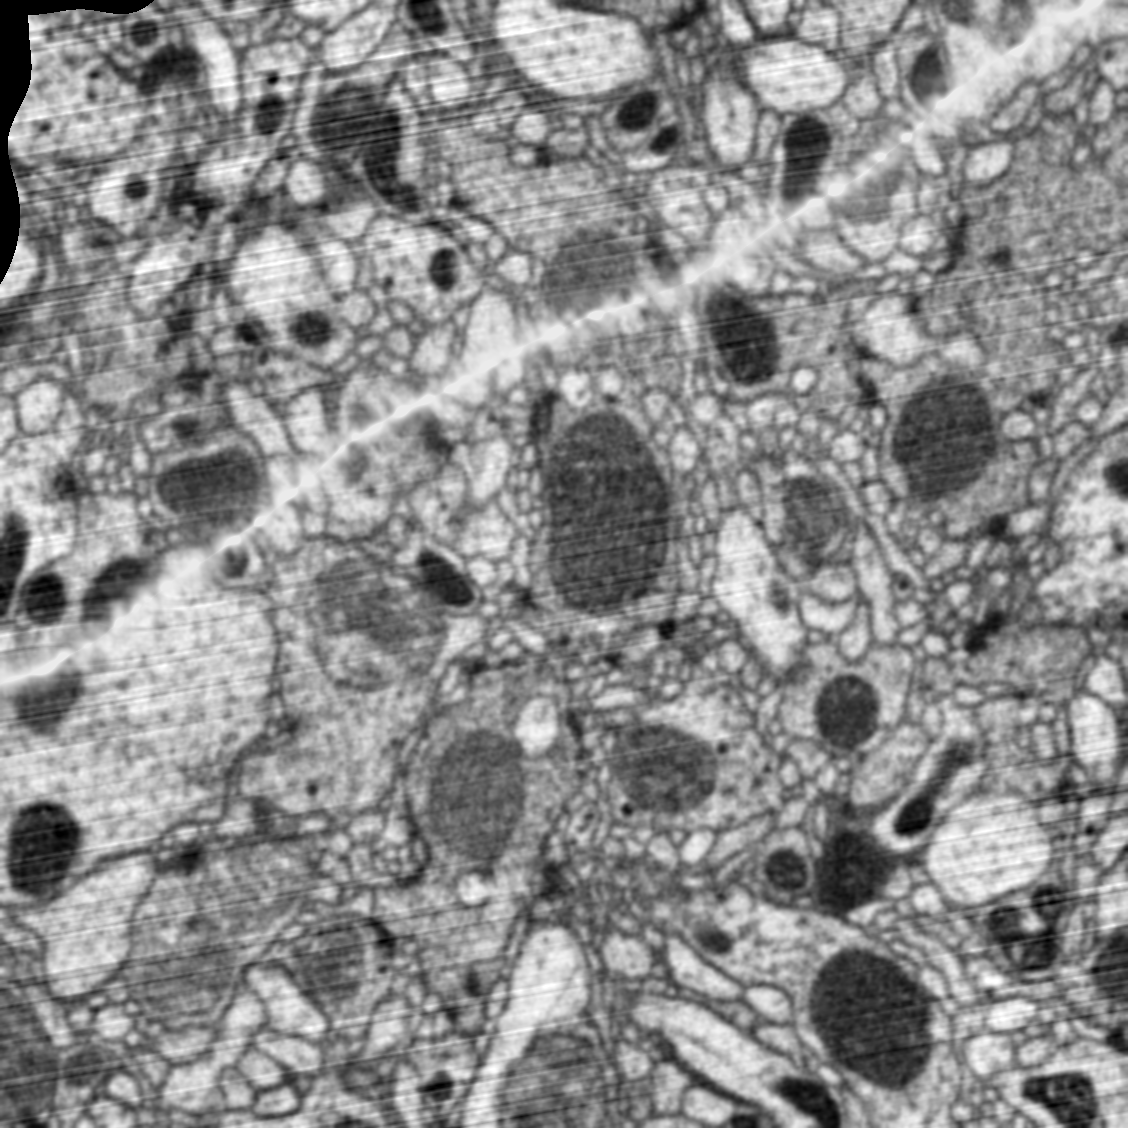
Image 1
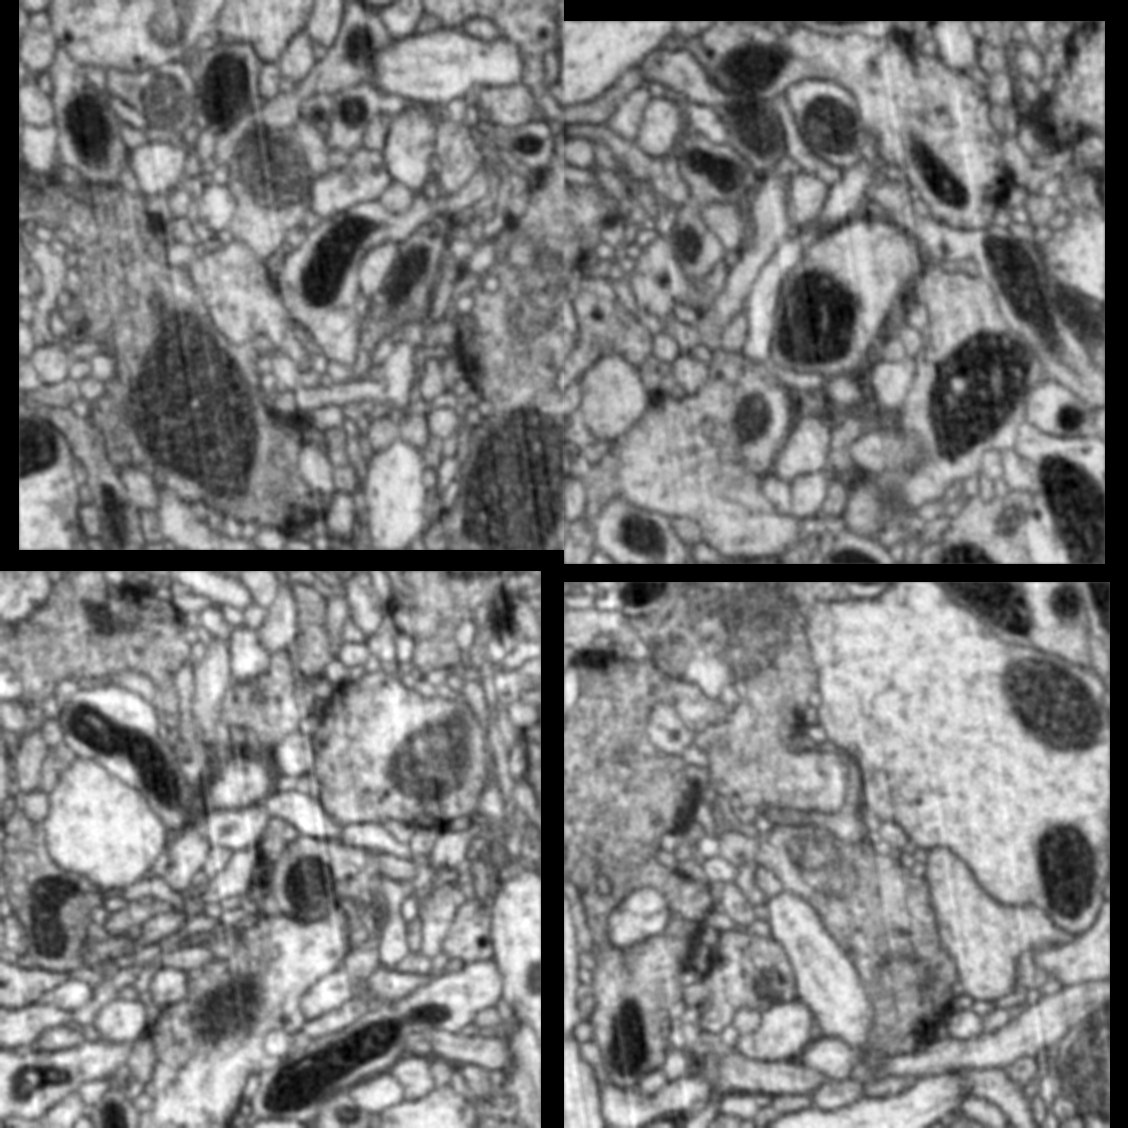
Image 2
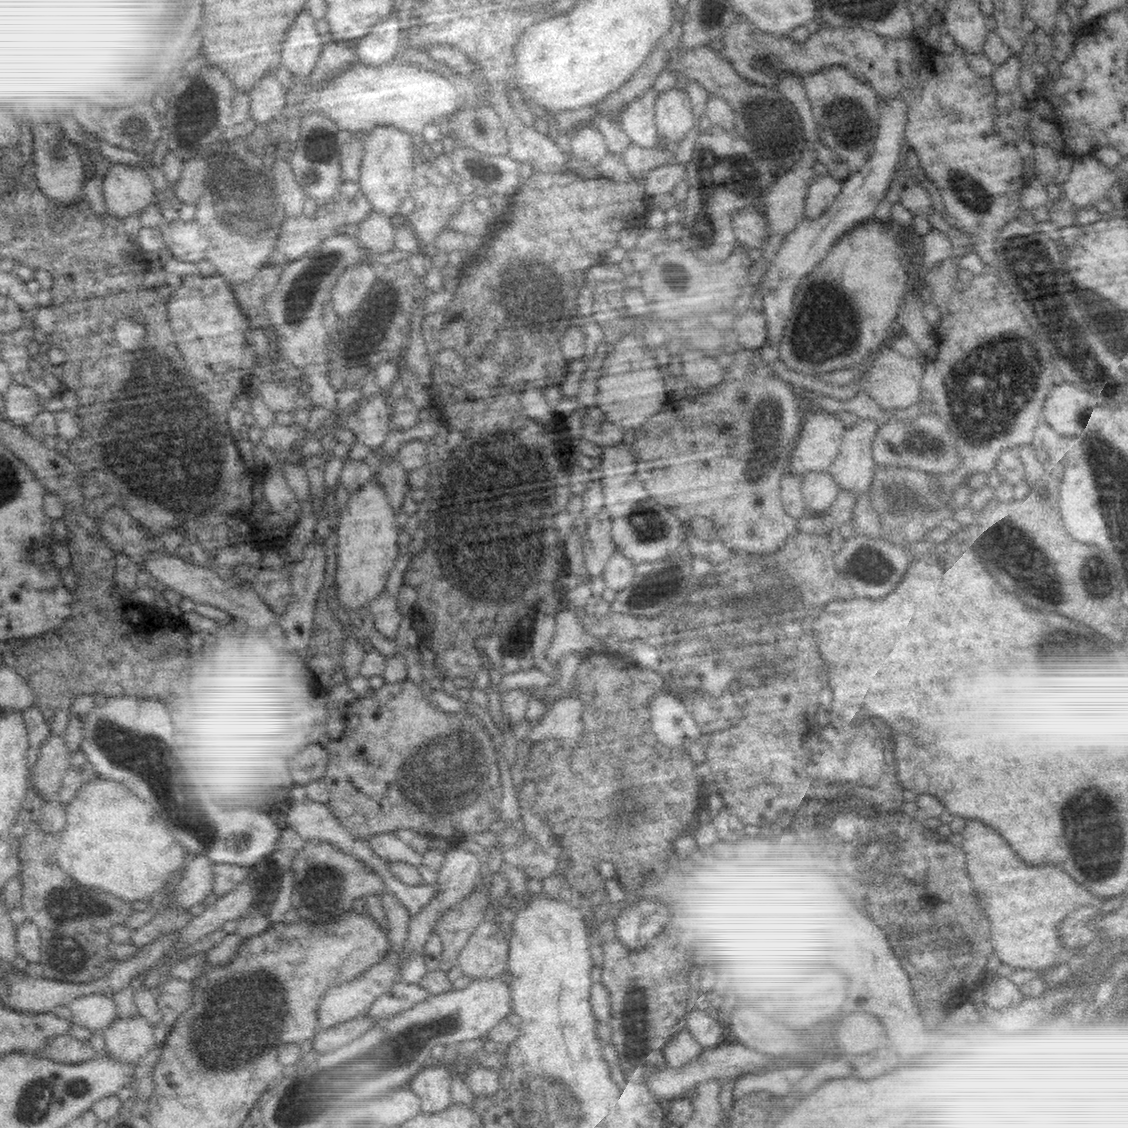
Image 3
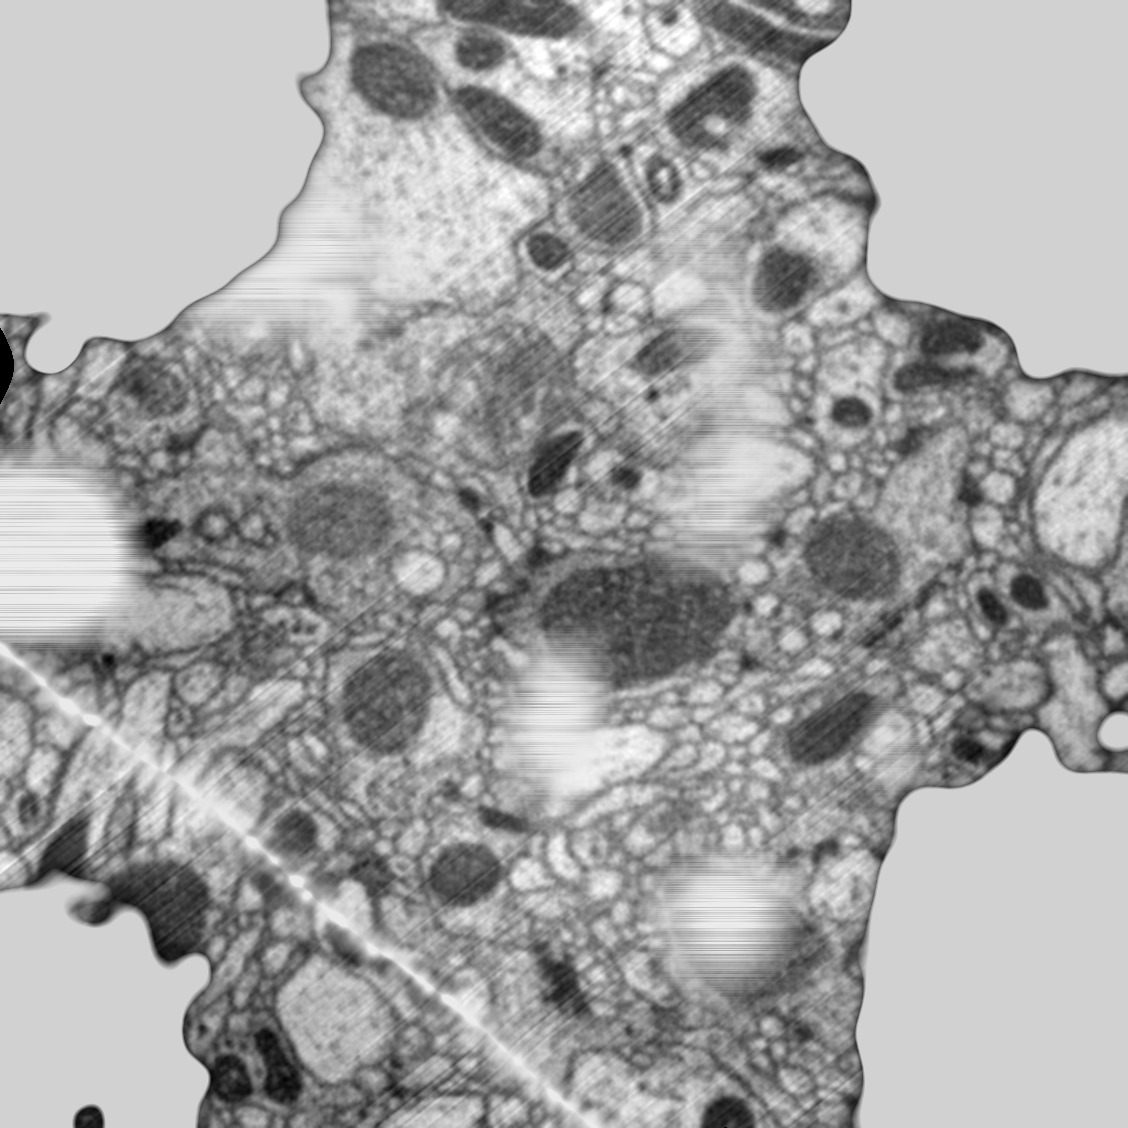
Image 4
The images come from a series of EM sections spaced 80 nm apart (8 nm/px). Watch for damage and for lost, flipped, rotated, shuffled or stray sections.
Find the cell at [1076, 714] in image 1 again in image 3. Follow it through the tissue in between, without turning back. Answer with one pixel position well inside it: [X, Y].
[1, 774]

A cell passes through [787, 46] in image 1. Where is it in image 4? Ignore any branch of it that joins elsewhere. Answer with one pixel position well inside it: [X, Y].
[1075, 720]

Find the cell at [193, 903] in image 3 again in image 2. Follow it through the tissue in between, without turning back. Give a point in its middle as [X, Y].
[188, 854]

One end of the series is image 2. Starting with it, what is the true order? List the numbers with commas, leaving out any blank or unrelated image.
2, 3, 4, 1

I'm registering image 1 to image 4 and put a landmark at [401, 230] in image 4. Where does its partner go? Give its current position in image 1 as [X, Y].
[198, 701]

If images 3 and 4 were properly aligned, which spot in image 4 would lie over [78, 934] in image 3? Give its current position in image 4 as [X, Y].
[255, 1070]

